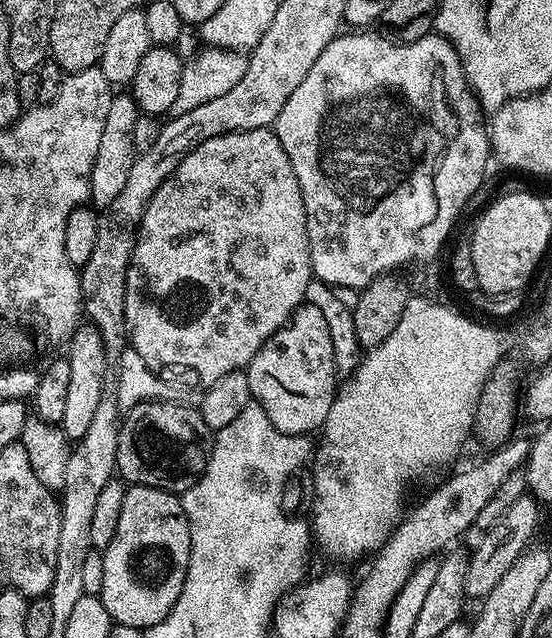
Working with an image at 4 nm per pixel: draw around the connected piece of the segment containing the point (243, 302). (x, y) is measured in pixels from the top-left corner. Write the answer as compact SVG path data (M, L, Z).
M267 127L213 137L200 143L200 147L188 154L180 163L180 167L176 167L176 171L172 171L172 175L168 175L168 179L160 183L156 195L152 195L144 211L142 228L138 230L138 241L134 244L134 254L126 272L124 315L129 344L146 360L147 365L179 365L182 369L191 369L202 383L211 385L216 383L216 379L232 371L245 370L256 351L260 351L262 344L275 331L284 328L295 309L305 302L305 291L311 280L310 244L304 199L300 183L296 179L296 171L292 171L292 159L288 159L288 151L284 151L278 134L273 128Z

